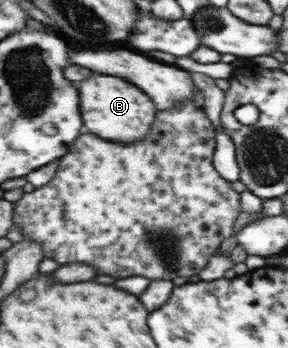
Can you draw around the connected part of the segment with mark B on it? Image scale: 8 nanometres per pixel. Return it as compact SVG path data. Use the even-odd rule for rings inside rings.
M98 73L92 75L90 79L80 81L78 85L80 85L80 97L84 109L84 123L90 129L90 133L96 133L108 141L132 143L132 141L140 141L150 131L159 110L156 102L136 85L120 77L108 77Z

